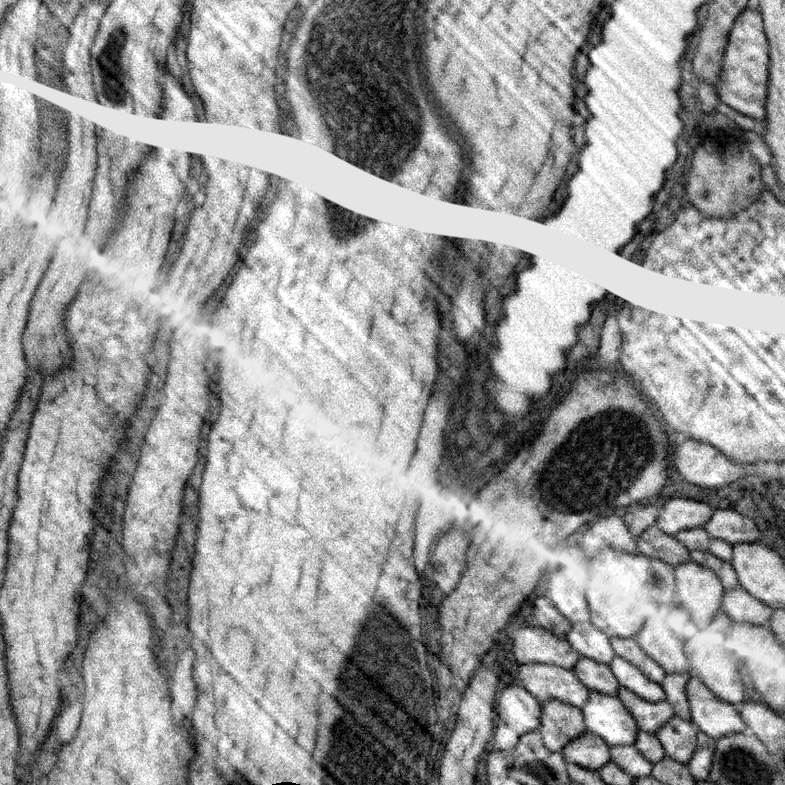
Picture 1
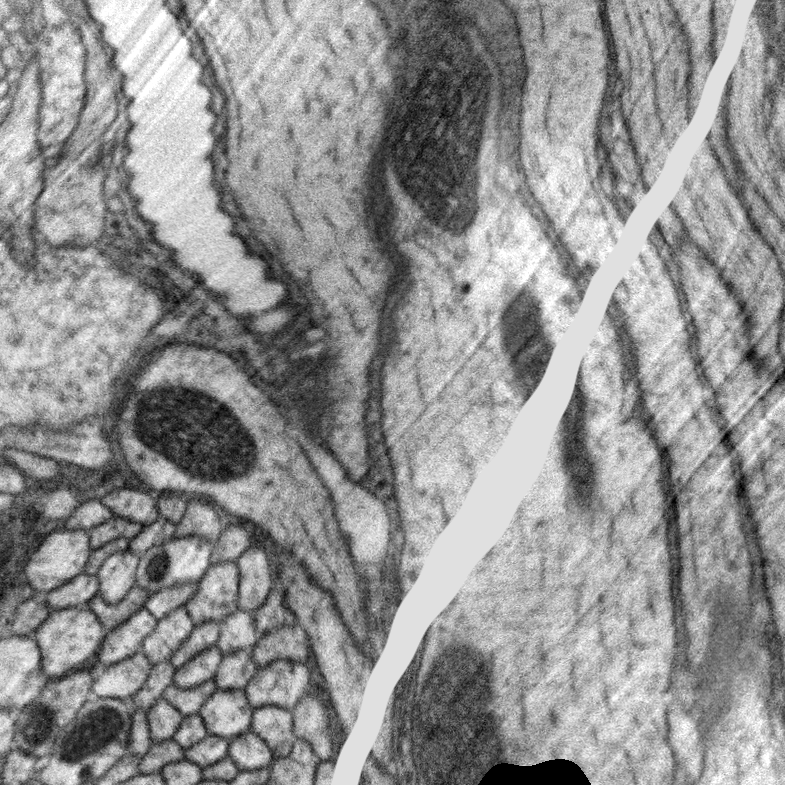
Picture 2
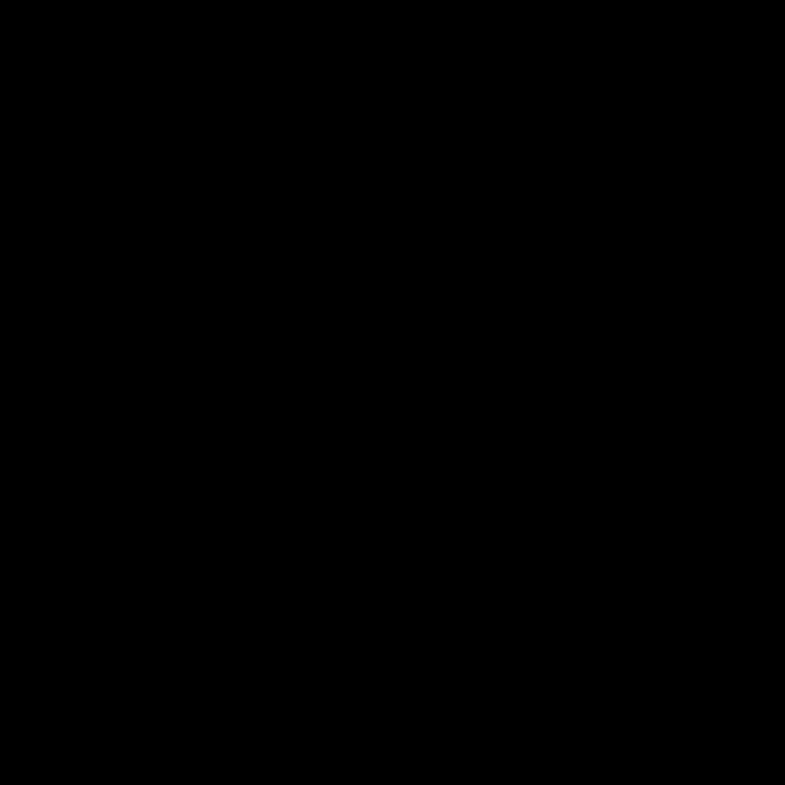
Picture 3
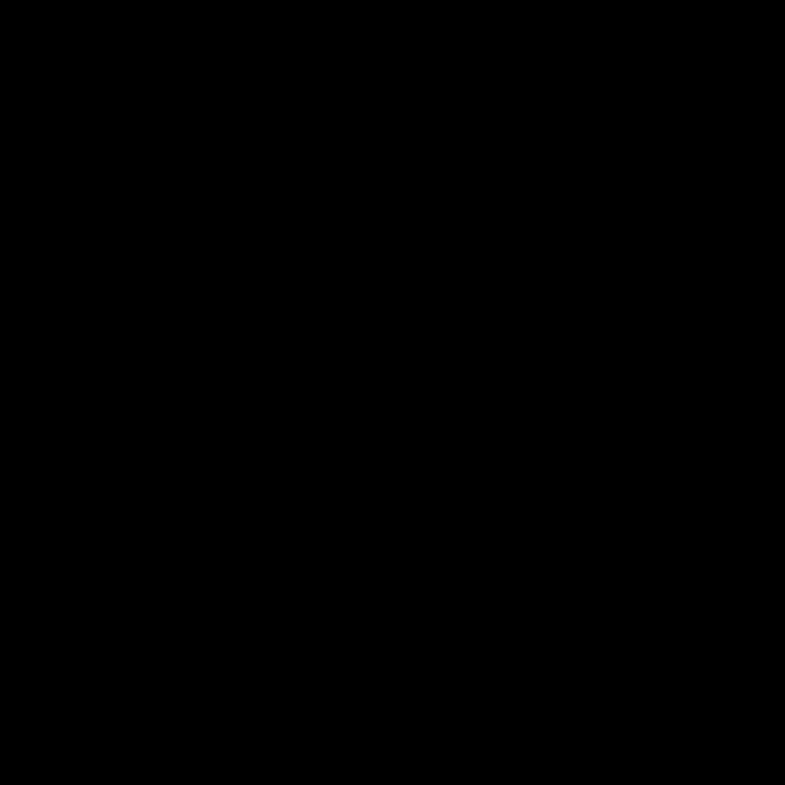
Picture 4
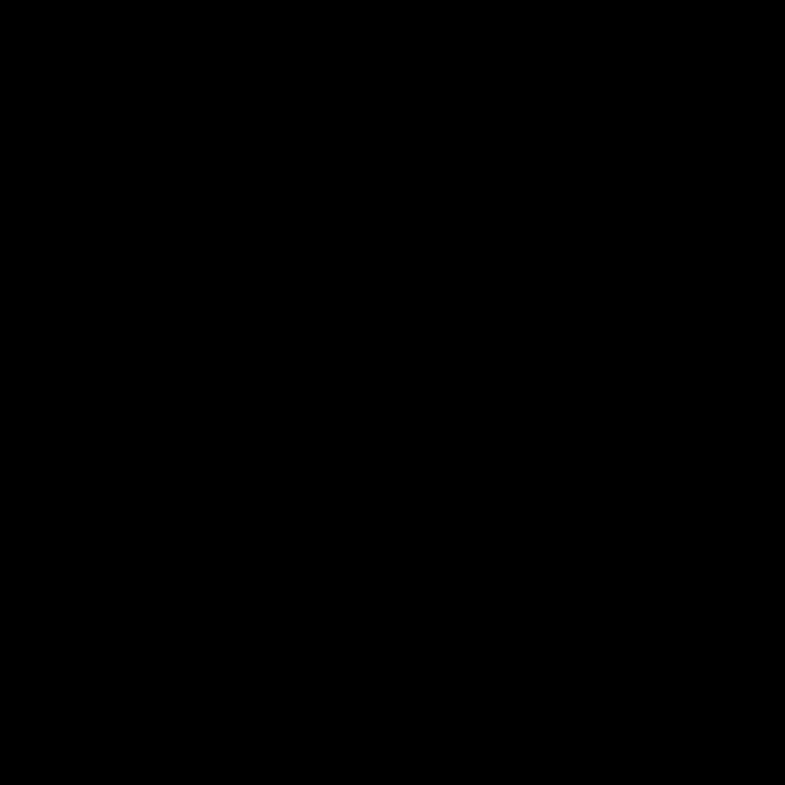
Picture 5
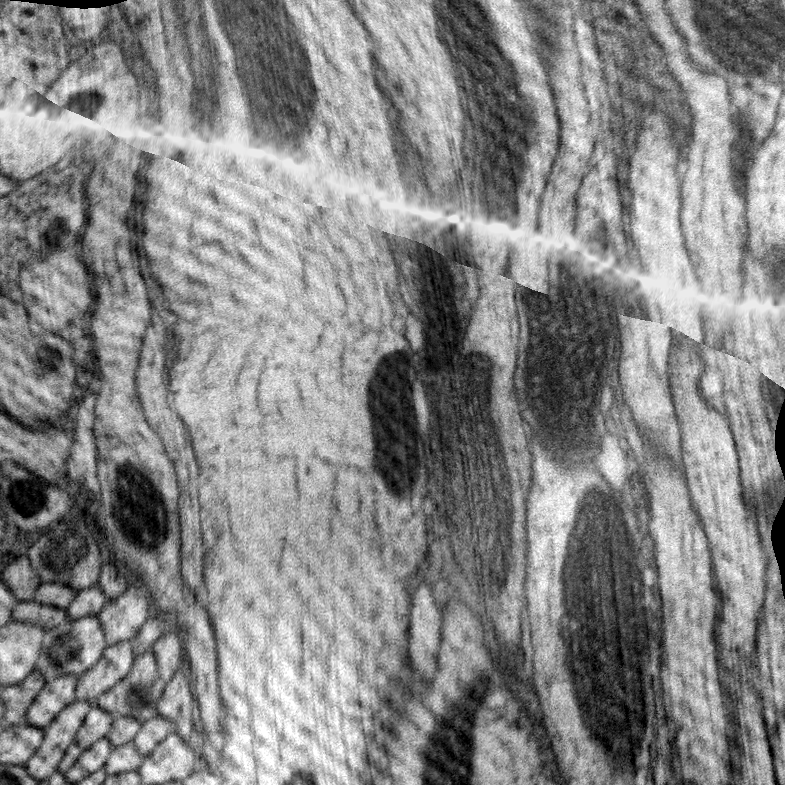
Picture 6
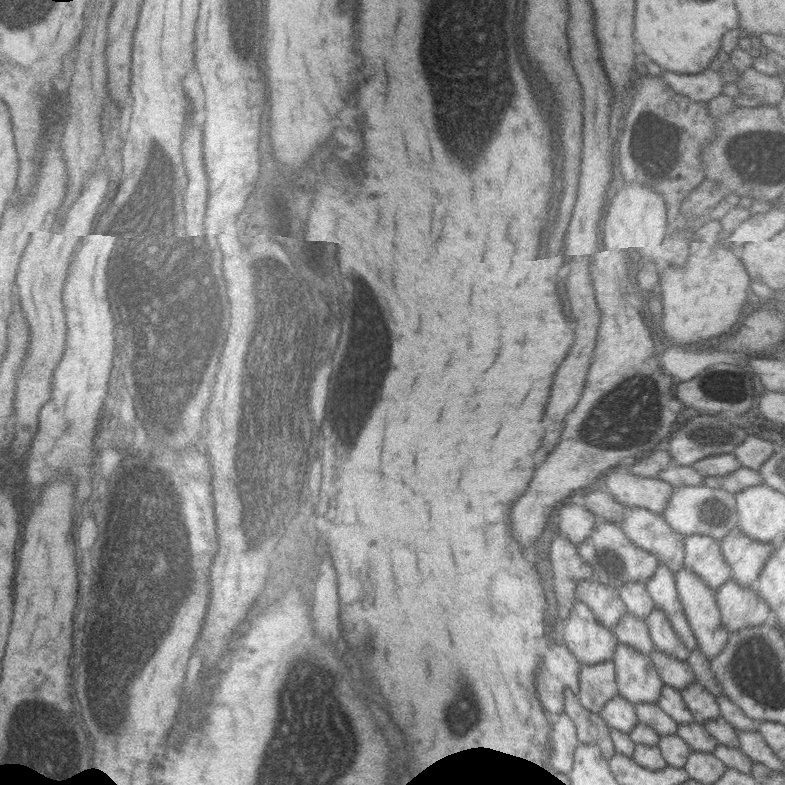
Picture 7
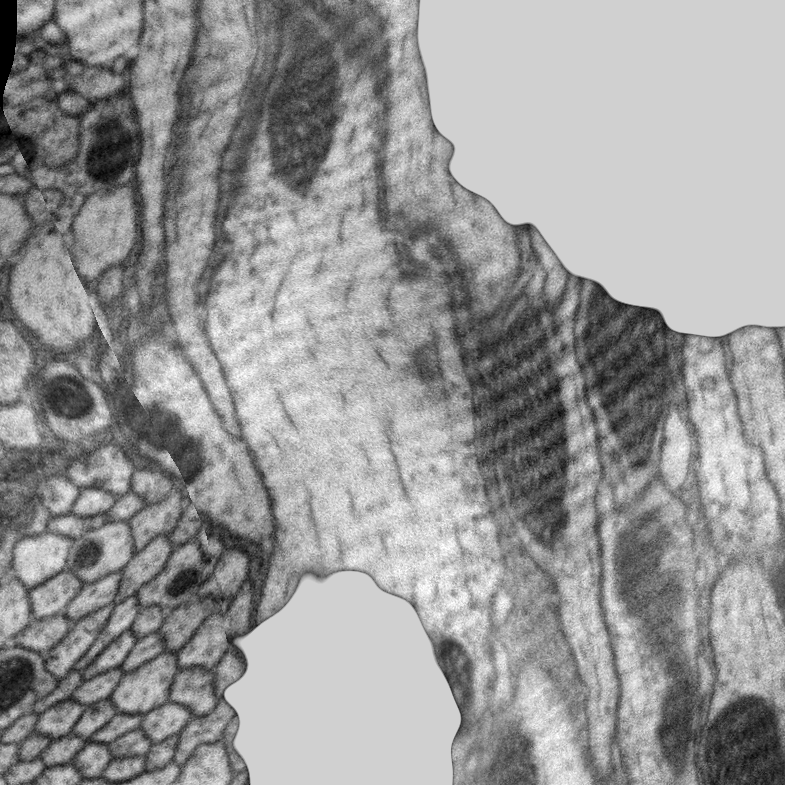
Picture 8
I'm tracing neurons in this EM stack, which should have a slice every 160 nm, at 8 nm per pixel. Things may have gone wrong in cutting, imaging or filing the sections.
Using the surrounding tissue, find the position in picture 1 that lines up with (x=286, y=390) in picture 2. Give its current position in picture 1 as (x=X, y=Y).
(x=519, y=410)

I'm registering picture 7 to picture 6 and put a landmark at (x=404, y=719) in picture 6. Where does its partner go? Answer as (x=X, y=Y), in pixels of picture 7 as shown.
(x=349, y=612)

